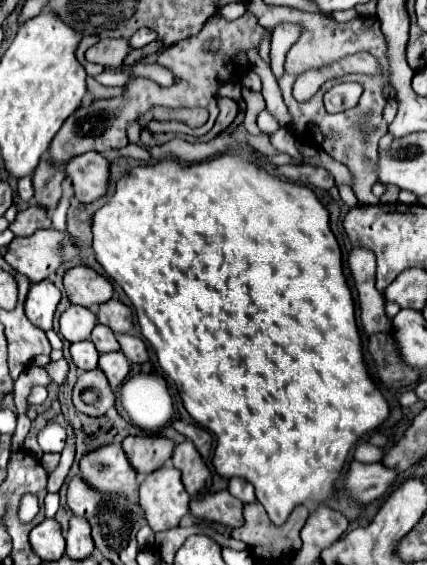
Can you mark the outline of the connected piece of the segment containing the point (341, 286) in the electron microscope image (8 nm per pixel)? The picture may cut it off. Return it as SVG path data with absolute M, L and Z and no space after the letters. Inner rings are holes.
M220 154L188 166L166 158L152 166L136 166L118 178L114 196L94 214L92 234L92 248L98 264L126 292L136 308L140 332L154 348L164 374L174 380L184 408L202 428L216 436L218 446L212 460L216 472L226 478L242 476L252 482L258 502L266 508L276 526L284 524L294 506L304 504L306 500L322 502L330 498L350 448L360 436L380 426L388 418L390 408L380 390L372 384L362 360L362 342L354 322L354 302L342 274L342 254L328 224L328 210L320 204L316 194L308 186L278 178L252 156ZM296 212L300 212L300 236L288 236L288 232L292 232L292 224L296 224Z

